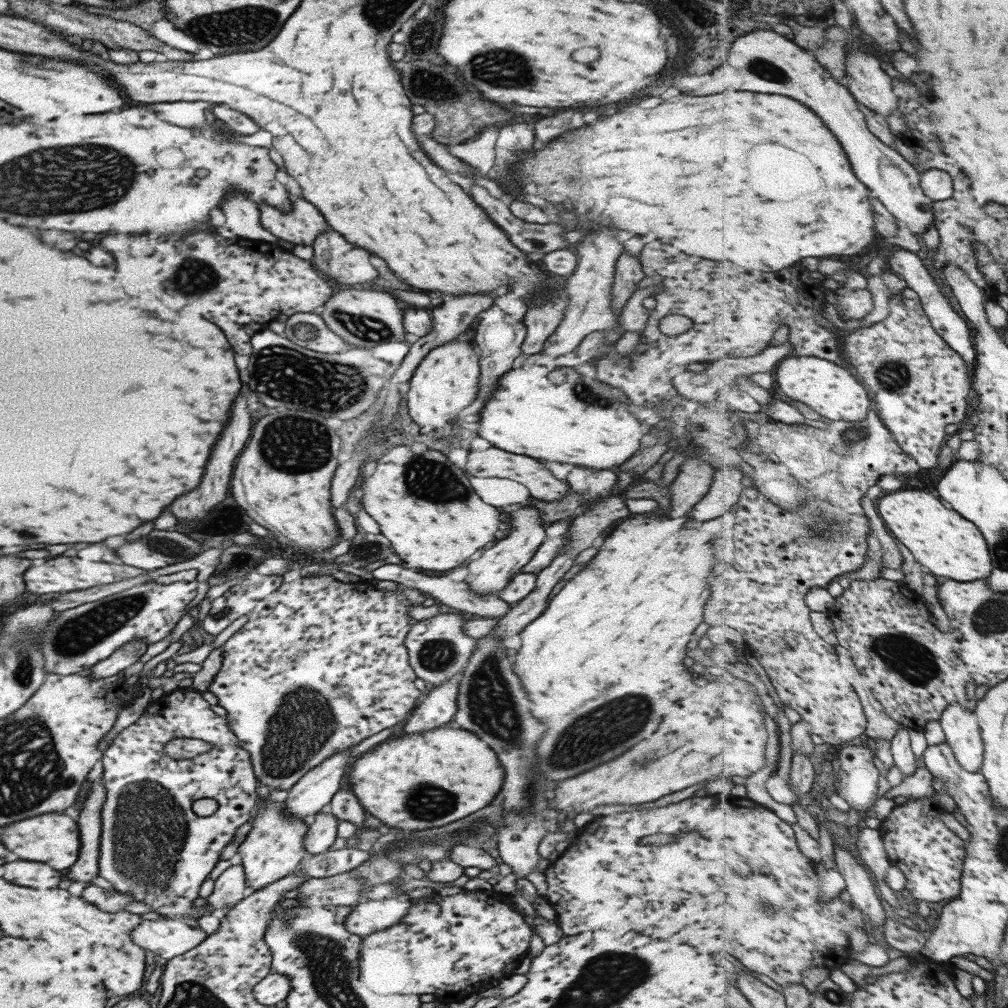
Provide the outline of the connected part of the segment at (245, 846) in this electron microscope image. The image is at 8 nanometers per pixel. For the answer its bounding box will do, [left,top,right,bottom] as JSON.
[237,797,309,890]

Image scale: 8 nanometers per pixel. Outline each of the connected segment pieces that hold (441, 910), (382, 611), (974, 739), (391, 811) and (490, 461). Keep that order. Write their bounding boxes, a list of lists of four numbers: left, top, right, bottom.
[[359,890,532,999],[209,561,424,791],[941,702,986,772],[350,725,504,829],[466,448,570,501]]

